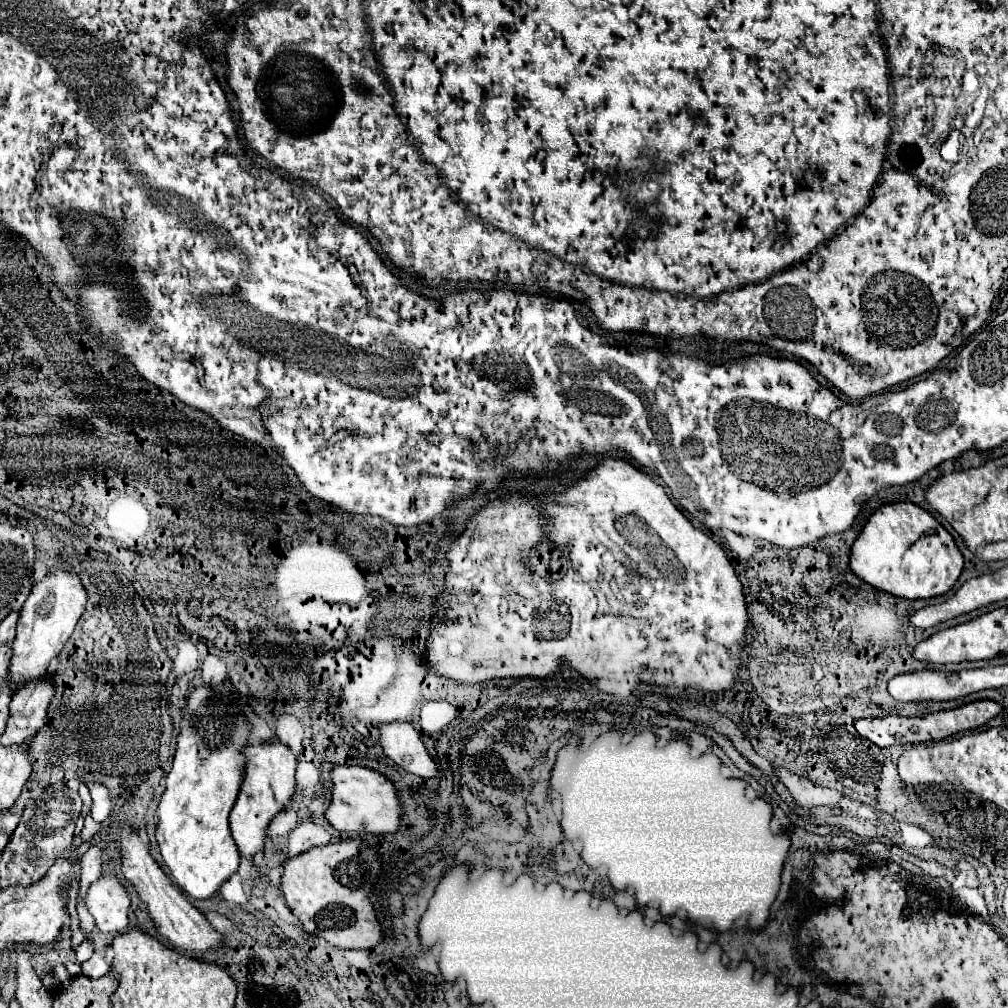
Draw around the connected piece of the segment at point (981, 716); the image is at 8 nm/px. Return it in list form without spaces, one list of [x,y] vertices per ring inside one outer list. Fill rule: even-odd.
[[[977,700],[953,710],[941,710],[935,714],[927,714],[921,718],[903,718],[903,716],[883,716],[883,718],[863,718],[855,722],[857,732],[877,744],[879,748],[889,748],[895,744],[919,744],[919,742],[929,742],[929,740],[945,740],[949,736],[955,736],[963,730],[973,730],[989,722],[1001,712],[1001,706],[993,700]]]

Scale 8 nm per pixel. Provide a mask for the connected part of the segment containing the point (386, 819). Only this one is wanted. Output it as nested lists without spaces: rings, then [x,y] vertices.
[[[335,766],[329,778],[333,788],[325,818],[337,832],[345,832],[349,836],[397,832],[401,824],[401,802],[395,786],[385,776],[363,766]]]

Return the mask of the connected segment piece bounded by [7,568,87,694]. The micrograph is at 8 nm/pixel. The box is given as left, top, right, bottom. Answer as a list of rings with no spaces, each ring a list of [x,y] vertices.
[[[63,568],[51,570],[31,590],[17,622],[17,636],[11,642],[11,662],[9,662],[9,676],[7,676],[7,686],[11,694],[15,694],[15,690],[19,690],[21,686],[39,680],[47,674],[49,662],[63,650],[65,642],[73,634],[75,624],[85,610],[85,602],[87,602],[87,592],[79,576]]]

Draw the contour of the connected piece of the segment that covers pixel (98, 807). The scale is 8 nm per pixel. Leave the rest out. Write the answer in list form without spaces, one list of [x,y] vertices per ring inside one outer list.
[[[86,782],[92,798],[91,815],[94,821],[101,823],[109,816],[112,808],[109,792],[105,787],[94,787],[93,782]]]

